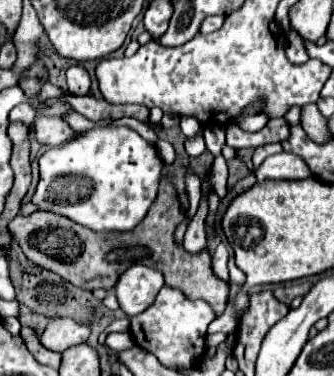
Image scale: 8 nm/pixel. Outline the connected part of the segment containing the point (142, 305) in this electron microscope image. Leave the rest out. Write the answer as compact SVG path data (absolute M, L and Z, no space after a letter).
M141 264L131 266L125 274L121 274L115 286L115 294L121 304L121 310L127 316L137 316L145 312L153 304L163 284L165 282L159 270Z

